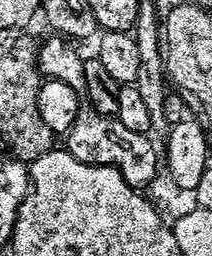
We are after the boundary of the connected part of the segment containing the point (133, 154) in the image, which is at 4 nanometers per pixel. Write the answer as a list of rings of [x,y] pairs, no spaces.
[[[51,35],[47,42],[39,45],[39,72],[44,78],[60,81],[73,87],[77,91],[79,110],[77,119],[71,130],[65,135],[65,148],[73,159],[81,159],[81,163],[90,165],[108,165],[117,171],[129,183],[129,187],[143,191],[146,185],[161,173],[161,153],[155,150],[155,145],[150,136],[137,131],[129,131],[124,127],[119,118],[112,115],[106,117],[101,115],[89,103],[89,90],[85,87],[85,75],[83,74],[84,54],[79,54],[74,49],[72,42],[62,35]]]

